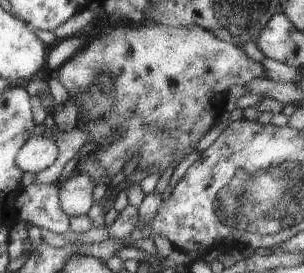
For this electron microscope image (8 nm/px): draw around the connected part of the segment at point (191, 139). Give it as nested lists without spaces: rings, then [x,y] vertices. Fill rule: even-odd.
[[[147,22],[140,25],[131,25],[120,26],[119,24],[109,24],[106,28],[97,34],[96,38],[93,38],[89,44],[79,49],[77,52],[69,58],[64,64],[56,69],[56,72],[59,74],[59,82],[65,87],[67,93],[69,93],[69,100],[77,101],[81,99],[94,85],[98,84],[100,77],[113,77],[114,84],[117,86],[117,106],[115,106],[114,111],[107,115],[105,118],[95,118],[95,117],[86,117],[83,113],[79,113],[77,117],[77,128],[81,131],[84,131],[86,134],[89,134],[90,139],[87,143],[96,144],[99,147],[97,152],[93,152],[97,164],[102,166],[107,172],[107,177],[113,179],[118,173],[121,173],[124,170],[126,164],[135,156],[139,155],[139,162],[137,162],[137,172],[143,172],[144,170],[150,171],[151,173],[163,174],[166,172],[167,168],[173,164],[173,162],[181,163],[188,155],[193,152],[196,152],[197,144],[200,140],[208,133],[208,131],[215,125],[217,118],[221,112],[224,110],[209,110],[209,98],[215,106],[219,106],[223,102],[223,94],[229,92],[235,84],[247,85],[256,79],[267,79],[268,75],[266,69],[258,61],[253,61],[241,47],[237,45],[230,44],[229,42],[220,40],[218,37],[215,37],[213,33],[207,31],[206,29],[200,28],[199,26],[191,27],[171,27],[168,25],[163,25],[156,22]],[[113,133],[119,135],[119,139],[111,139]]]

